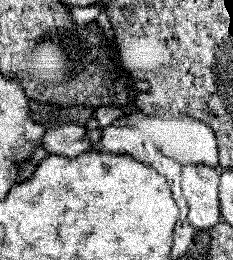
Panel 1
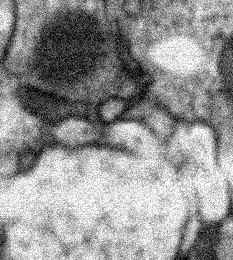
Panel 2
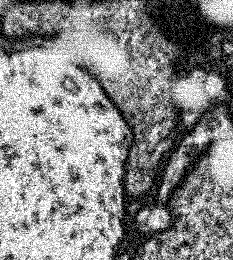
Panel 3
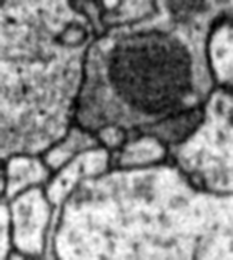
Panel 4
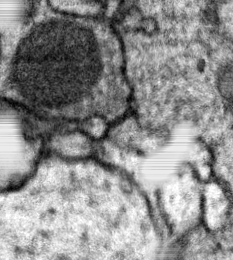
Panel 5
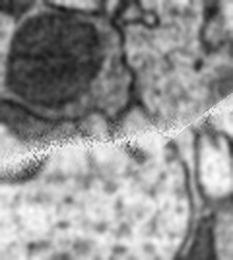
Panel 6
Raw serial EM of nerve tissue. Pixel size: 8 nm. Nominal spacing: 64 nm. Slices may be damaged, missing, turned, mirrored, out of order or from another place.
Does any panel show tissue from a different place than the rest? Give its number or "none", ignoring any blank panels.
3

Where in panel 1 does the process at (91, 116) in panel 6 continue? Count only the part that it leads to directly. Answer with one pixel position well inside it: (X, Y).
(106, 115)

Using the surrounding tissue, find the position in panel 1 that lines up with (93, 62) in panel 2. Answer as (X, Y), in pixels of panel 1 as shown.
(85, 68)

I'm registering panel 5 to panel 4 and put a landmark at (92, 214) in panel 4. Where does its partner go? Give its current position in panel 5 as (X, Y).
(119, 207)

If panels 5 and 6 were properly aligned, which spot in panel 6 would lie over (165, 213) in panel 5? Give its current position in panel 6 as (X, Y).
(201, 184)

